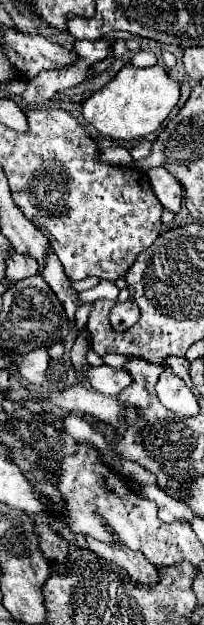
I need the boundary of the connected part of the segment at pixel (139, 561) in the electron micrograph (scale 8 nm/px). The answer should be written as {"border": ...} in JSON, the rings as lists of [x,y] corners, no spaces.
{"border":[[[85,537],[85,541],[87,541],[87,547],[91,551],[95,551],[99,557],[103,557],[105,561],[115,563],[119,569],[127,571],[135,583],[149,587],[149,583],[157,583],[157,579],[161,577],[161,575],[157,575],[159,569],[153,563],[149,563],[145,559],[145,555],[141,555],[139,551],[131,551],[127,547],[111,547],[111,545],[99,543],[91,537]]]}

